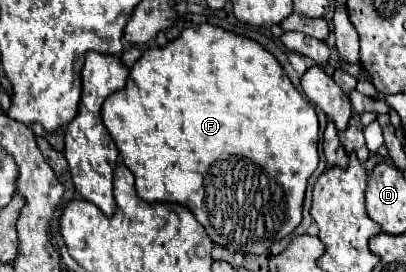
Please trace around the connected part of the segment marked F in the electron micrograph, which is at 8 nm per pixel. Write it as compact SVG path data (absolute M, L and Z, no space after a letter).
M200 24L194 28L186 28L176 40L168 42L164 48L158 48L158 46L148 48L140 56L140 60L130 68L126 86L104 100L102 120L112 140L116 142L124 164L136 176L138 196L146 202L176 202L176 204L186 206L196 216L196 220L206 228L208 236L216 244L222 244L224 248L228 248L230 252L262 254L274 242L288 236L300 224L306 184L318 166L318 118L316 118L312 104L304 100L302 94L294 88L294 84L290 82L290 78L286 76L278 60L256 40L238 36L234 32L228 32L212 24Z

